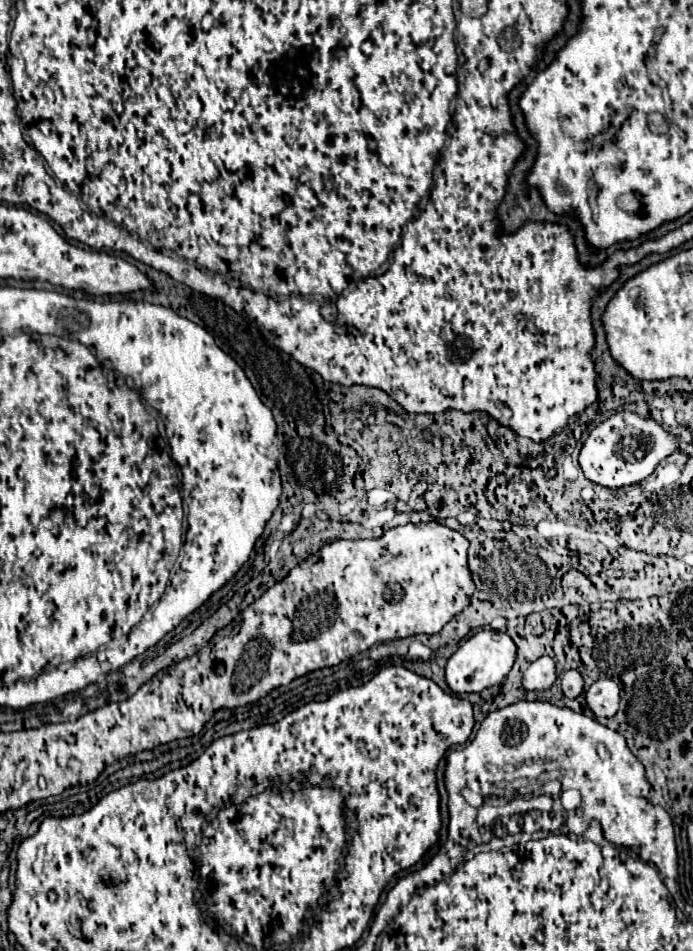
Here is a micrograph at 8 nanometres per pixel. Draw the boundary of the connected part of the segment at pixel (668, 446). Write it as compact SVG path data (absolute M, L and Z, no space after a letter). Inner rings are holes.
M615 412L605 422L597 424L587 440L583 442L583 448L579 452L579 466L593 484L607 486L607 488L621 488L631 486L647 478L657 464L673 454L677 450L677 442L671 434L667 434L655 420L641 418L641 416L623 416L623 424L617 432L617 414L631 414L631 412ZM633 420L633 422L631 422Z

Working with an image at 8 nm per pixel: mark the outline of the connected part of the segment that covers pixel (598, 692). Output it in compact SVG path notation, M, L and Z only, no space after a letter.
M597 680L585 692L587 706L597 718L611 718L619 710L619 692L621 690L613 680Z

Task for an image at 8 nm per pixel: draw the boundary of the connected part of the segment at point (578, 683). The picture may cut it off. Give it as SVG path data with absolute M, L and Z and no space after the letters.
M567 670L561 676L561 688L567 698L577 698L583 692L583 676L577 670Z

